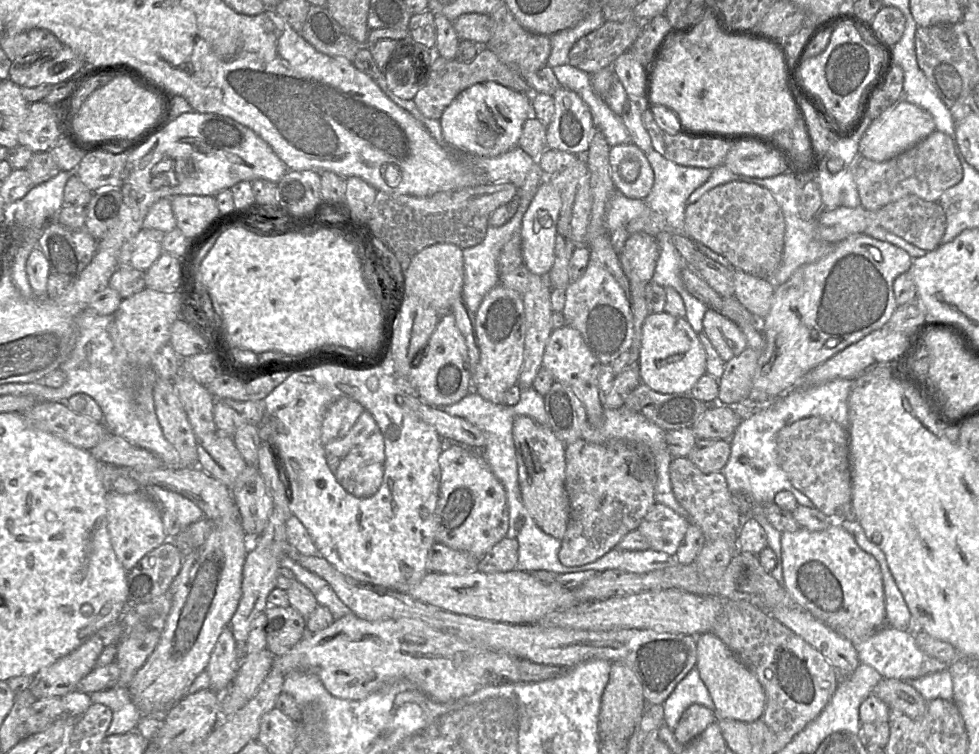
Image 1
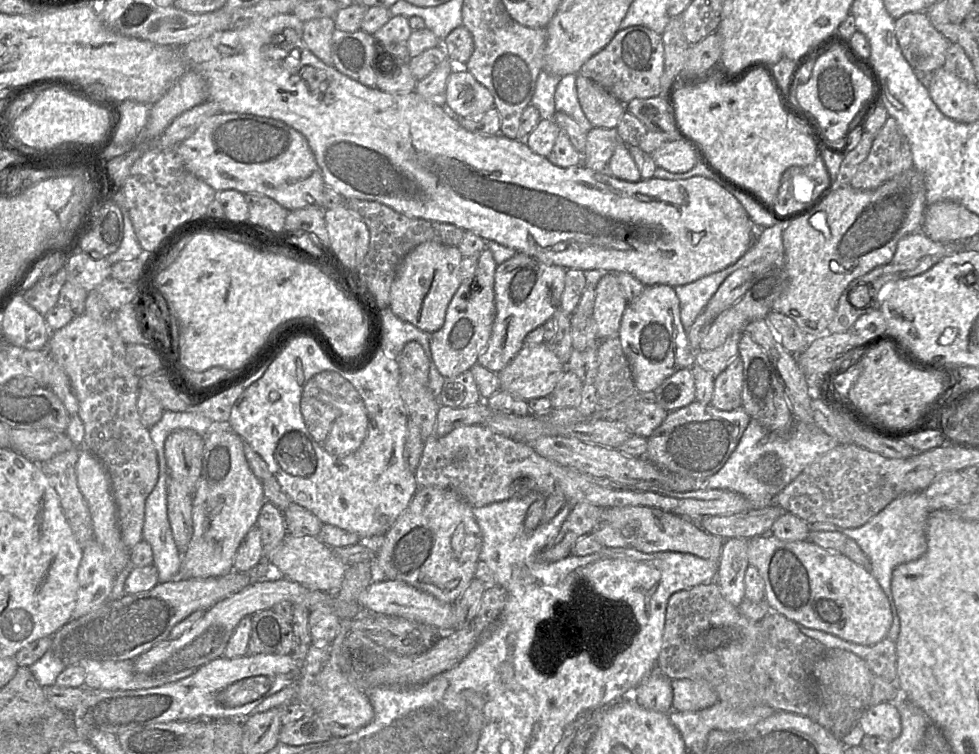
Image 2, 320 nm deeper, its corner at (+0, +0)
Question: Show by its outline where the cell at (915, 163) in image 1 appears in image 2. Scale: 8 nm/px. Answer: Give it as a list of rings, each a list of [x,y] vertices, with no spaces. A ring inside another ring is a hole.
[[[889,116],[875,135],[867,158],[856,168],[850,185],[872,190],[912,167],[909,141],[896,119]]]

